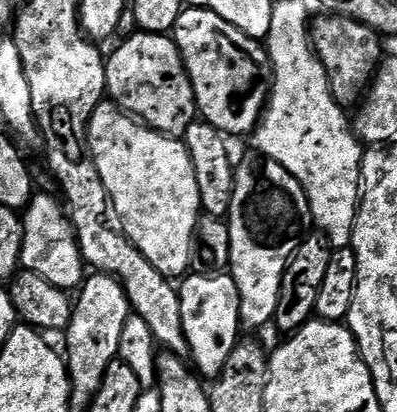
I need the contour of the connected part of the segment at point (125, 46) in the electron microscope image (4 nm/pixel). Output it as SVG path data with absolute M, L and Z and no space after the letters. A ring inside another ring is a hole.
M141 31L120 40L121 44L107 55L106 92L108 98L120 107L126 115L133 116L144 126L157 131L160 135L184 136L185 131L198 118L195 89L191 85L191 77L185 68L183 57L175 45L175 41L168 34L156 31Z

